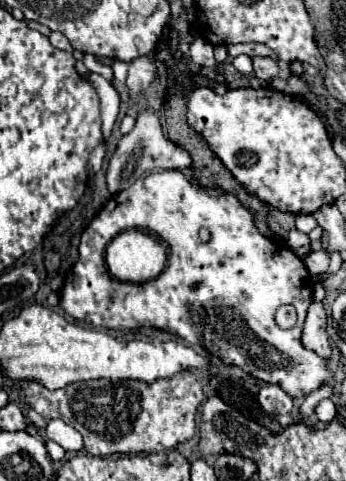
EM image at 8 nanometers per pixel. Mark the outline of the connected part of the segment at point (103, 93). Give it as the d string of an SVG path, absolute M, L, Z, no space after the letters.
M97 73L89 75L91 85L95 87L99 99L101 99L101 131L103 131L103 141L109 141L111 129L115 125L117 113L119 113L119 93L115 91L115 87L111 85L111 81L103 79Z

